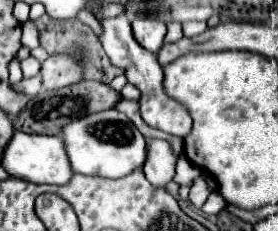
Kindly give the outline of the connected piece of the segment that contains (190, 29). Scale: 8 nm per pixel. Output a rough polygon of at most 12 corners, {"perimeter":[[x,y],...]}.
{"perimeter":[[184,22],[184,36],[206,32],[206,22]]}

